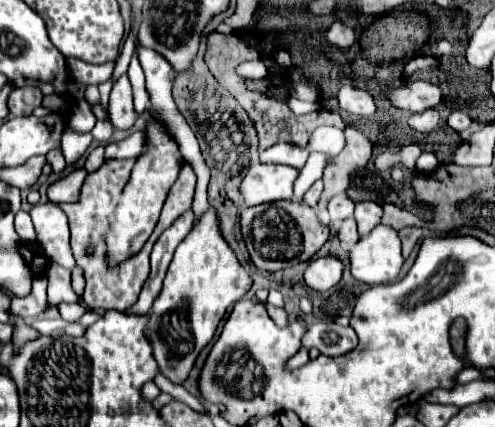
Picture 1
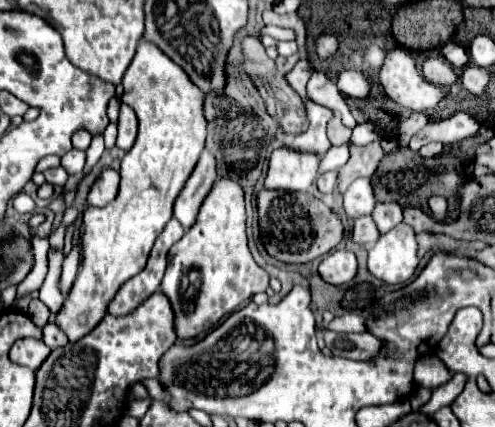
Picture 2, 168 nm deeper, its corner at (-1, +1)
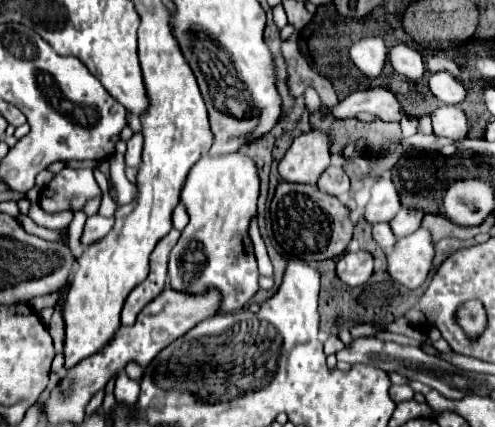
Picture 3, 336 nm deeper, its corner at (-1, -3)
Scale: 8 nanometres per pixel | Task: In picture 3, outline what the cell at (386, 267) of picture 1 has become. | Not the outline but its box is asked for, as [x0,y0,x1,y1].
[388,228,434,290]

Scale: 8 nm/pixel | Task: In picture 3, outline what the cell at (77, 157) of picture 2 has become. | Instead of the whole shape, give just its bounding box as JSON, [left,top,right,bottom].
[40,168,100,214]

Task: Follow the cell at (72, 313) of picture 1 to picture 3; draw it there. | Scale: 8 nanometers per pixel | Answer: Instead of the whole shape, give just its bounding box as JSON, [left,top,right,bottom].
[82,216,114,246]

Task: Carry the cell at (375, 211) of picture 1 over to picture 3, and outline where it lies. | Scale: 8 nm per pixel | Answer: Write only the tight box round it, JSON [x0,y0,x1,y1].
[390,208,424,238]

